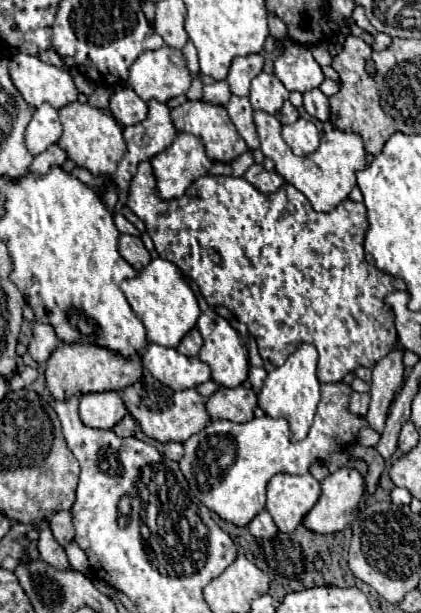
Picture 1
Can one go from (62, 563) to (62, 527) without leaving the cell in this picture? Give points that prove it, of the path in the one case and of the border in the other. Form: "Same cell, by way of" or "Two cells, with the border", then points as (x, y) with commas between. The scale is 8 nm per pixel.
Two cells, with the border (47, 525), (51, 528), (51, 531), (53, 532), (53, 537), (55, 537), (55, 539), (59, 542), (59, 545), (65, 548)

